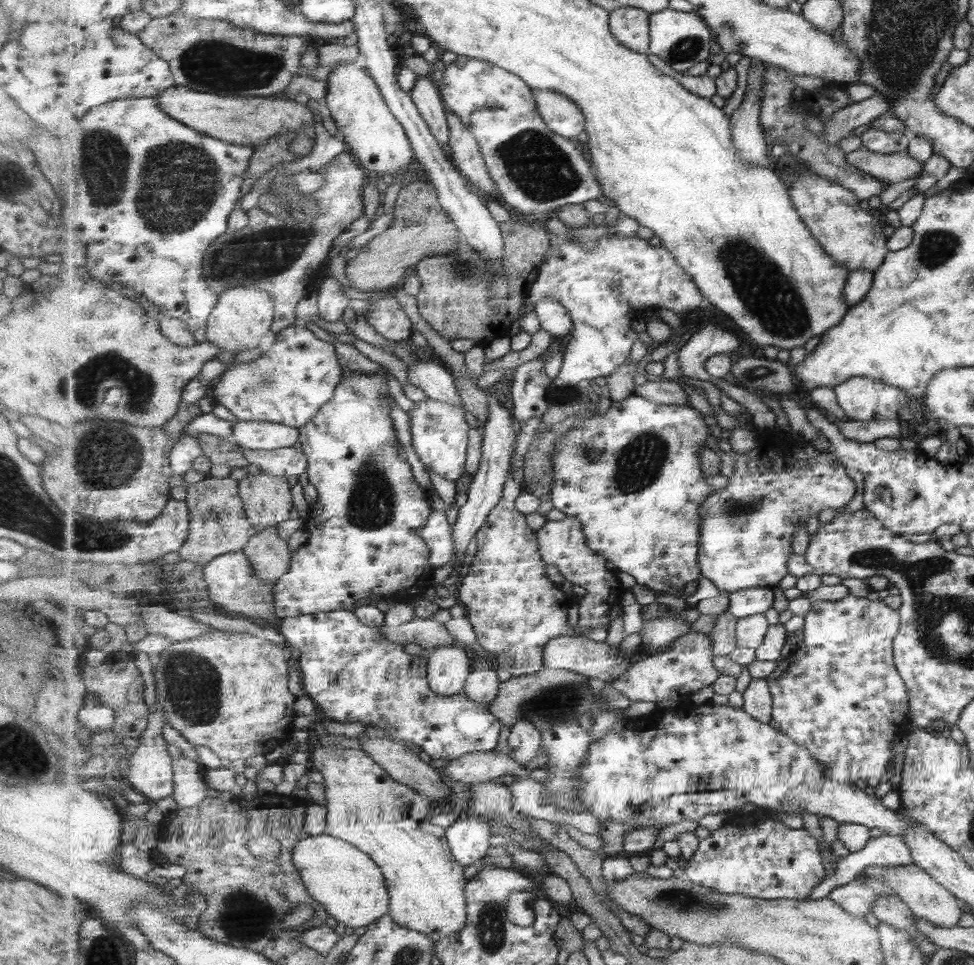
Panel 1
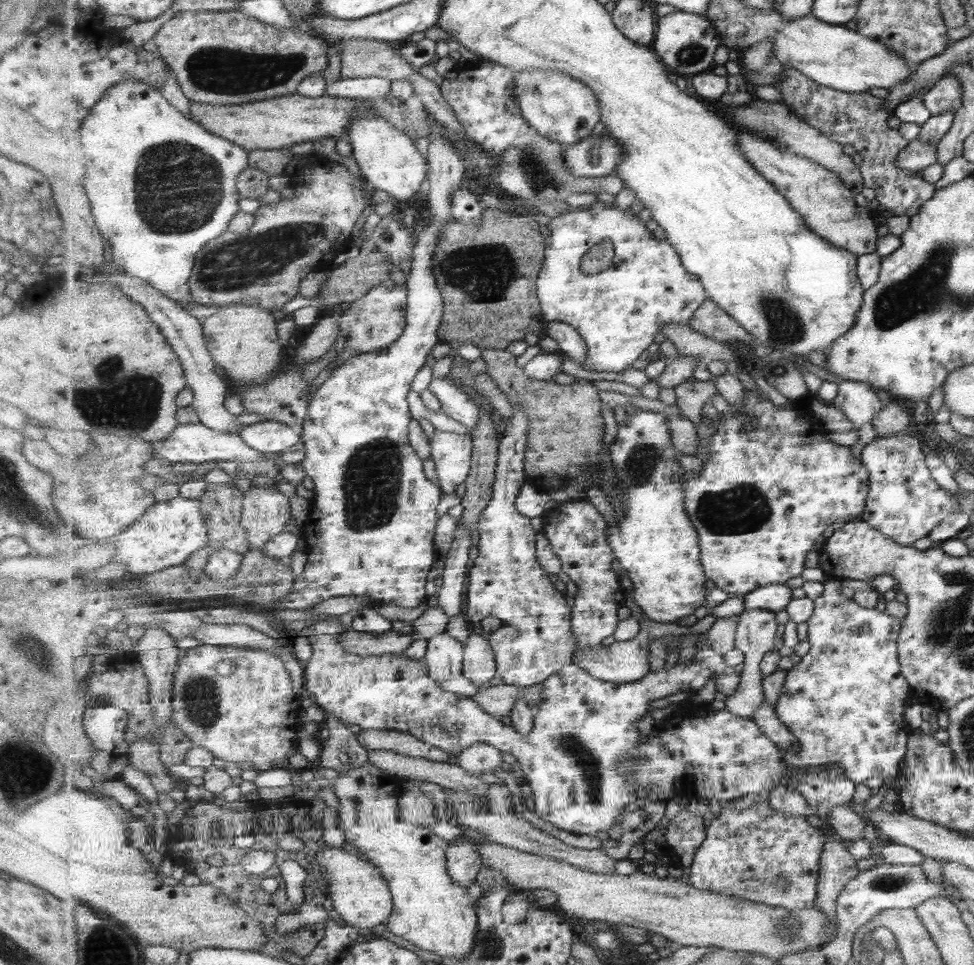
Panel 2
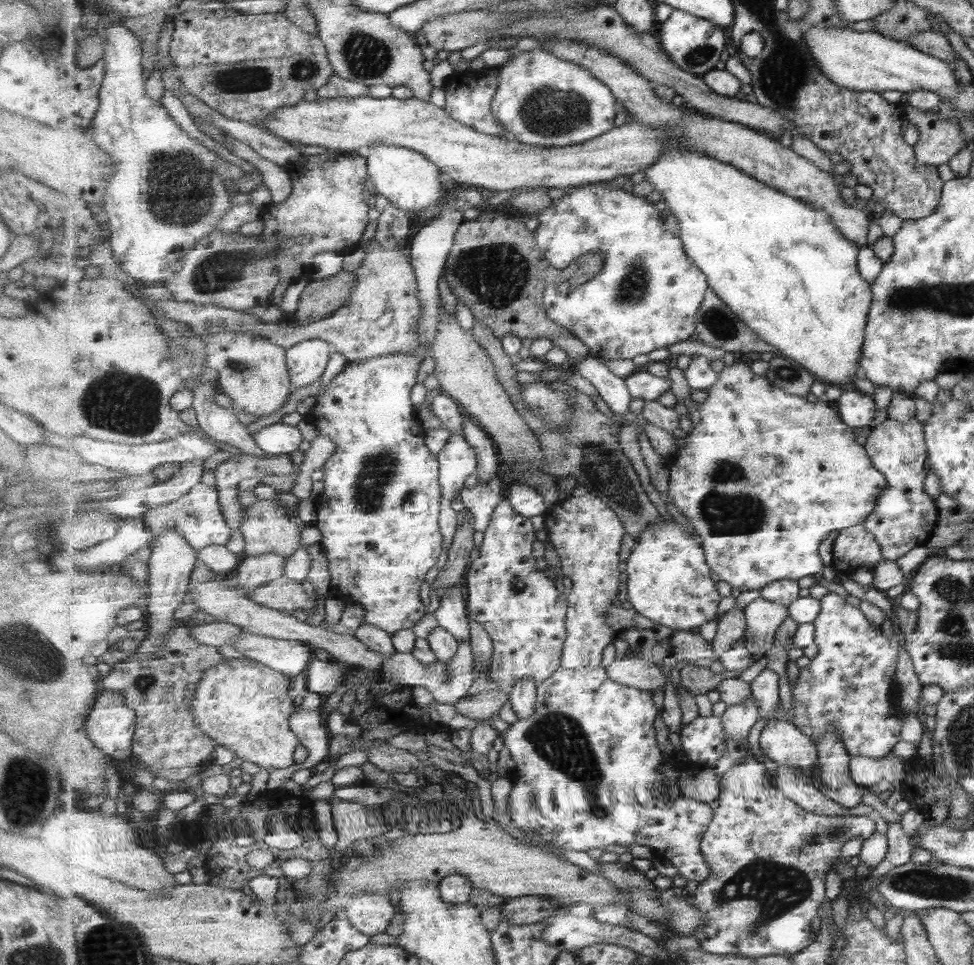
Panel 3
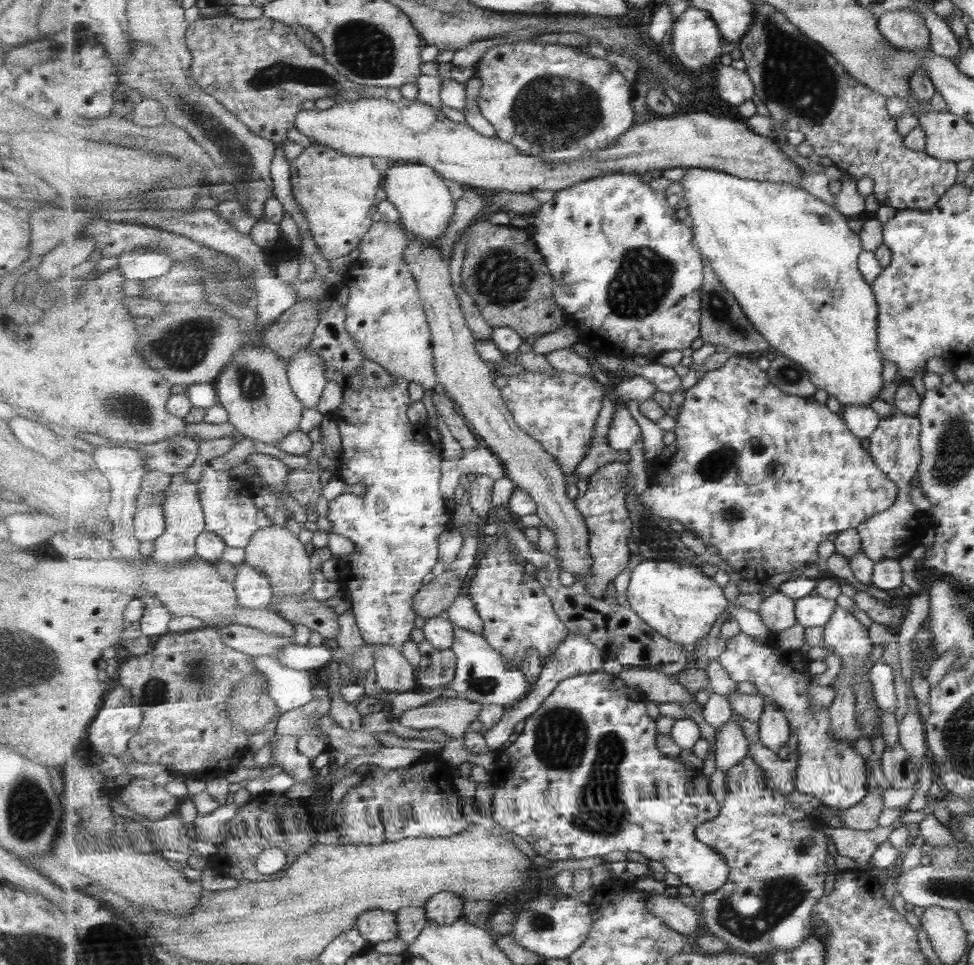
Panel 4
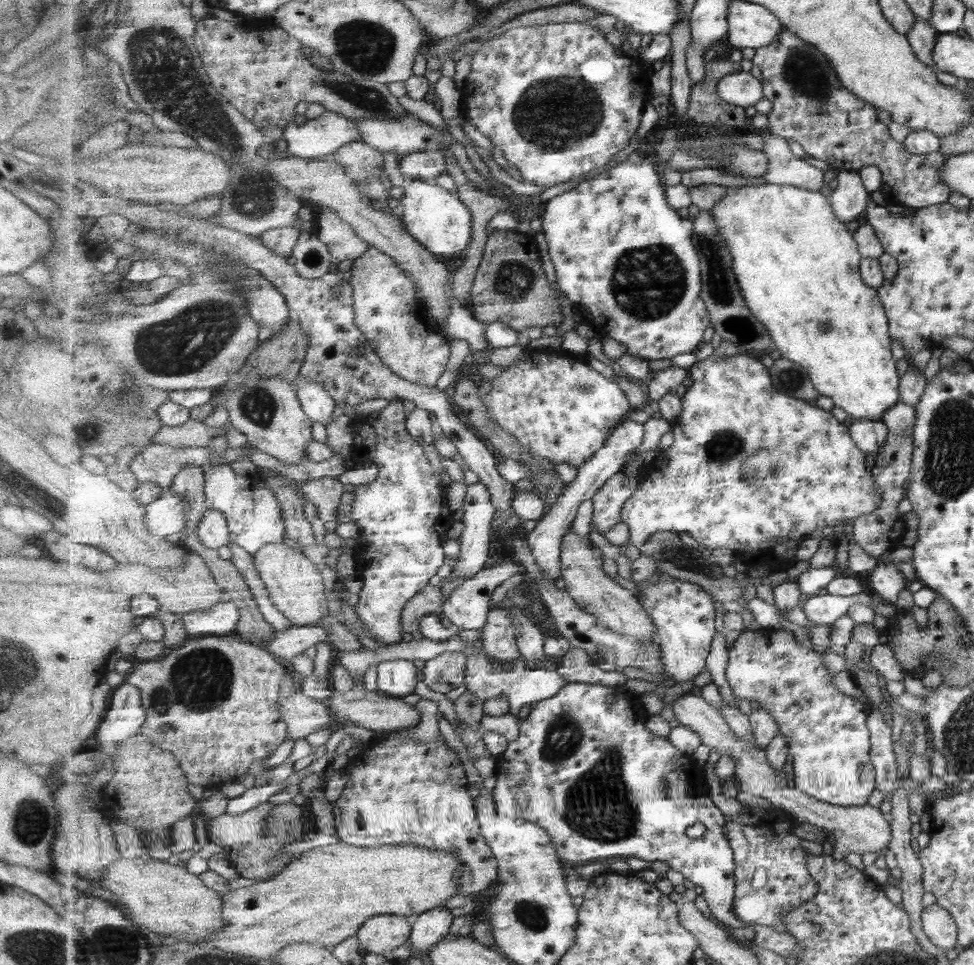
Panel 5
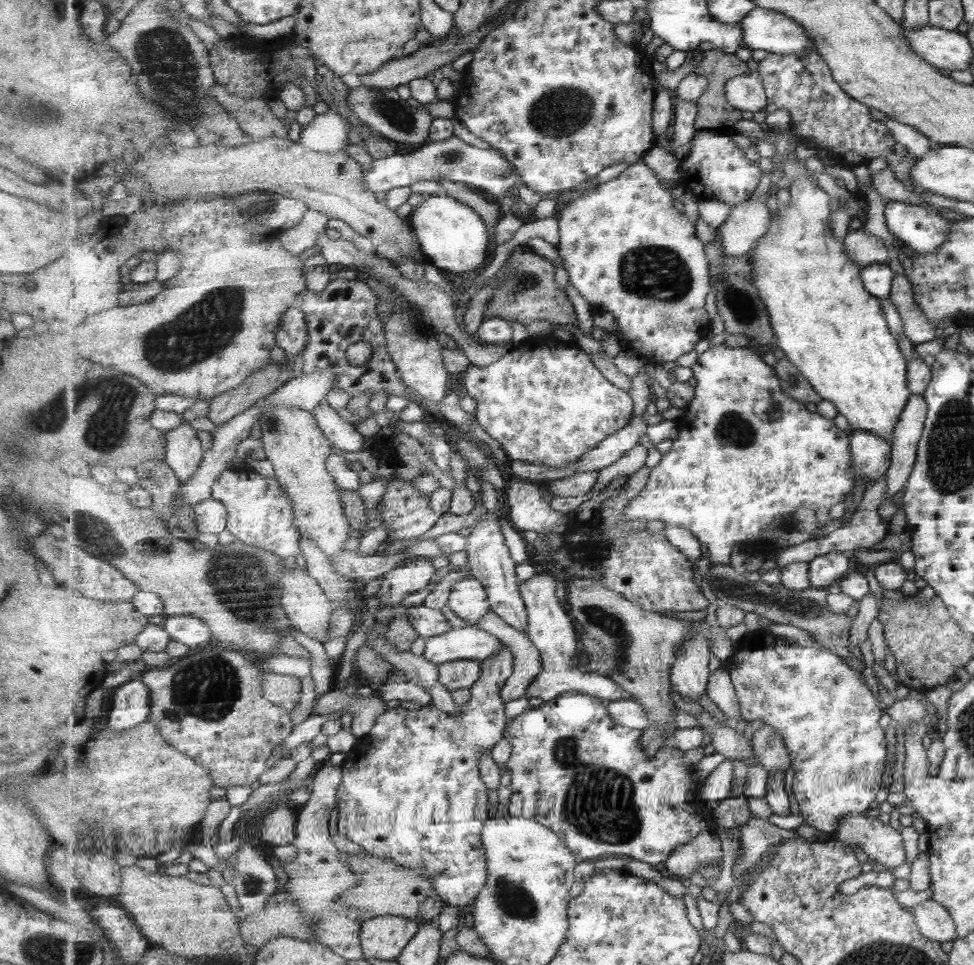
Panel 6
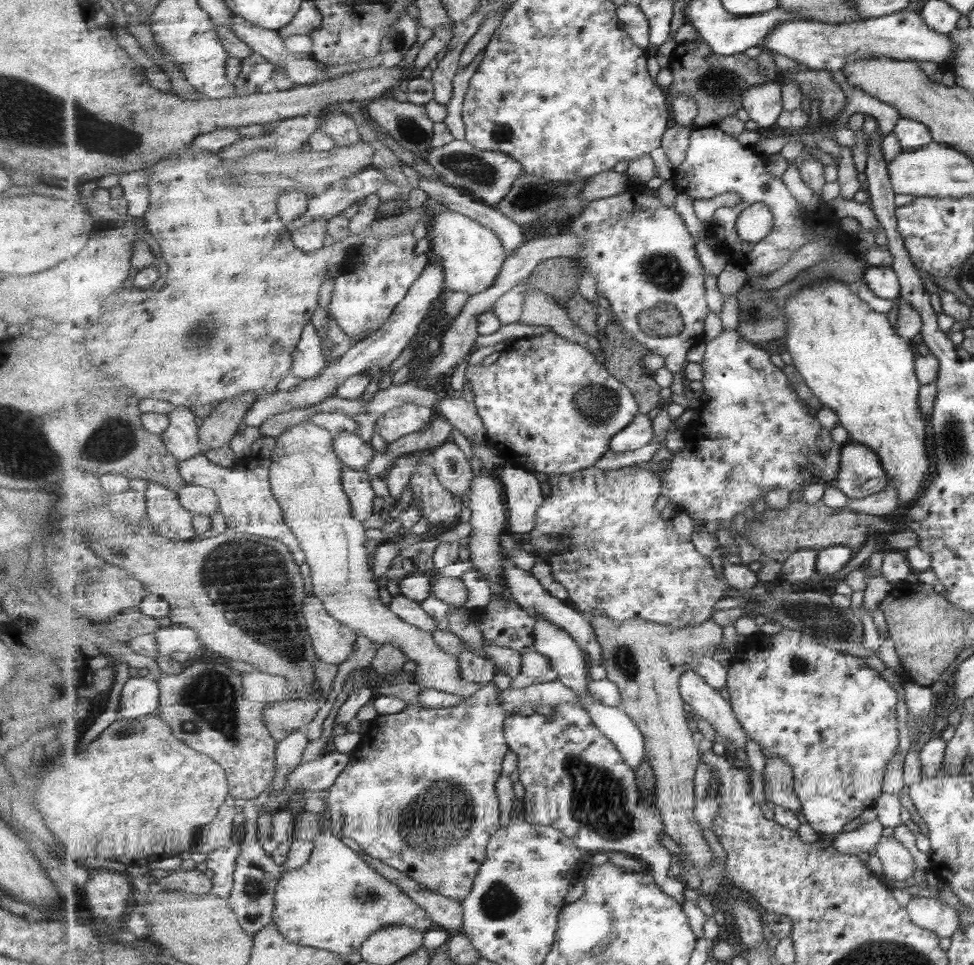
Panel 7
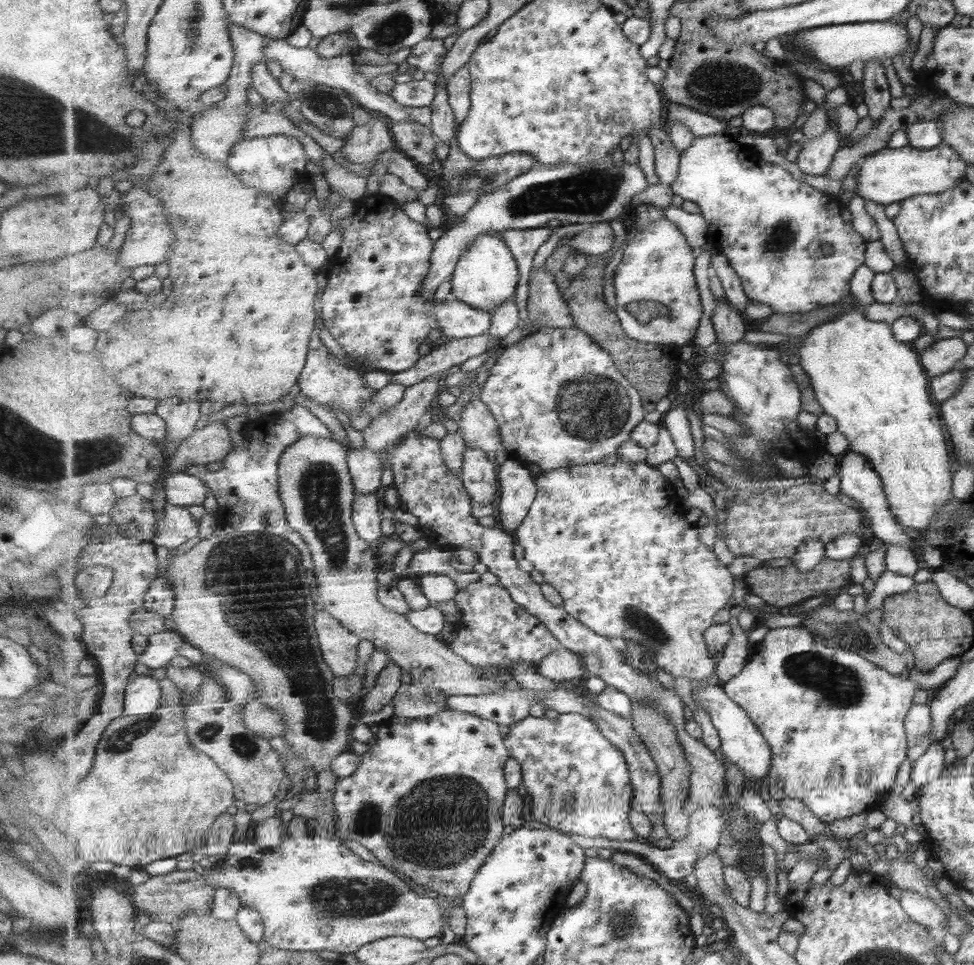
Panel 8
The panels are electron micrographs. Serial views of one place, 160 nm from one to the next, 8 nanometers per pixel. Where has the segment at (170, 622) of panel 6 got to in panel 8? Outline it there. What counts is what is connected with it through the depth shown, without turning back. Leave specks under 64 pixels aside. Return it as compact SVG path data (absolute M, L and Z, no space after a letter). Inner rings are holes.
M163 631L150 636L149 648L139 657L139 662L153 668L167 668L171 659L185 646L184 636L176 631Z

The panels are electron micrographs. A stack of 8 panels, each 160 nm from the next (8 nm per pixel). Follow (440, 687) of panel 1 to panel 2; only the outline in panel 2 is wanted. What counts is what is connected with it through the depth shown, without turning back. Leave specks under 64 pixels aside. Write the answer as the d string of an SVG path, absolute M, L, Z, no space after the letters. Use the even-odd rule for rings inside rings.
M449 632L428 639L428 651L424 656L428 672L433 680L443 682L464 675L465 644L457 635Z

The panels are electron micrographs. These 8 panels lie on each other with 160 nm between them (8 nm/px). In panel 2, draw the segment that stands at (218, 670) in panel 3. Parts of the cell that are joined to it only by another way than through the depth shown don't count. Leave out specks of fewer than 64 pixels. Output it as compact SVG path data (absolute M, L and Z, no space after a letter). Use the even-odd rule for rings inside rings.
M202 644L199 646L196 646L195 648L186 650L183 652L182 657L178 660L178 667L175 671L175 678L173 683L173 696L172 696L172 705L173 707L173 715L172 715L172 721L175 726L180 727L180 729L194 742L197 746L202 746L203 748L206 748L211 752L211 754L214 754L217 758L222 758L226 762L251 762L253 764L253 768L257 772L269 770L269 769L277 769L279 768L279 764L281 761L278 761L278 766L275 765L275 760L281 760L281 758L285 758L287 754L289 754L289 750L293 748L293 744L297 743L297 740L299 739L297 737L297 730L299 728L299 725L297 724L297 720L301 718L301 712L303 711L301 708L301 699L297 693L295 693L295 690L293 690L293 680L291 680L291 674L287 672L287 668L285 668L285 664L283 664L283 660L279 657L279 655L276 655L275 653L270 653L269 651L260 651L260 650L253 650L248 648L239 648L236 646L215 646L215 645L208 645L208 644Z

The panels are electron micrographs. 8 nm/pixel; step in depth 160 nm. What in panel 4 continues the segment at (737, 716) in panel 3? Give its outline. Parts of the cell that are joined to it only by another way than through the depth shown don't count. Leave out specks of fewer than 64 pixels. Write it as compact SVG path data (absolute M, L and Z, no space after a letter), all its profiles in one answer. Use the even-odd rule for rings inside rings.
M734 714L715 733L715 767L726 773L749 756L750 740Z

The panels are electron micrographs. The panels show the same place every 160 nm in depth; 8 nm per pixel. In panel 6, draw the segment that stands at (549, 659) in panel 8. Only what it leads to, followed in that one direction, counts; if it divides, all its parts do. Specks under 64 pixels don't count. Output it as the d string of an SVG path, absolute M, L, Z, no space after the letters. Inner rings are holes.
M493 611L487 613L478 626L512 648L515 655L514 673L505 683L501 694L505 704L521 698L533 679L543 671L541 651L535 646L529 634L513 628Z

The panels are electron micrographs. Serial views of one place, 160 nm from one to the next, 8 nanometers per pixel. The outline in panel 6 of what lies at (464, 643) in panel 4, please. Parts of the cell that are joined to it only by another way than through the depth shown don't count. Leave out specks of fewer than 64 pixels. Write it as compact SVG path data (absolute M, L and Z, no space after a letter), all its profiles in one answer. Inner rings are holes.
M577 668L568 671L541 671L529 684L524 696L549 702L571 691L590 694L607 702L634 698L627 689L611 678L596 671L580 672Z

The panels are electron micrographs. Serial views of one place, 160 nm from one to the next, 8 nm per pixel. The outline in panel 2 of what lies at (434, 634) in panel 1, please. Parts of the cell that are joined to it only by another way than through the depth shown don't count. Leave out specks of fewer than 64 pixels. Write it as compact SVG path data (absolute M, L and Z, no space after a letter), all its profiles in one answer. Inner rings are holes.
M349 628L342 634L342 644L346 651L359 656L381 656L384 654L403 655L418 639L415 632L388 630L384 633L366 633Z

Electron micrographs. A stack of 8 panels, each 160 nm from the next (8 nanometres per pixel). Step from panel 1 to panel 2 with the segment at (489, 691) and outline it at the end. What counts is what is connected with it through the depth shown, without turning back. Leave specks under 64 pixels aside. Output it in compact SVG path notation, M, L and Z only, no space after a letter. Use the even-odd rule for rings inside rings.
M472 633L465 642L464 675L481 691L497 677L496 654L485 636Z

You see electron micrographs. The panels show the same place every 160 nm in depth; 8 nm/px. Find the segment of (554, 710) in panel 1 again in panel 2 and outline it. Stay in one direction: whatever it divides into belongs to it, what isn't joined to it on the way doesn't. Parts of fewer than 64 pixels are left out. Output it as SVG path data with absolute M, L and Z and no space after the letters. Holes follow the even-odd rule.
M544 682L535 683L531 687L520 687L509 683L501 683L487 687L474 696L474 699L486 710L488 714L501 719L511 717L513 709L520 700L529 702L531 708L536 709L539 702L546 701Z

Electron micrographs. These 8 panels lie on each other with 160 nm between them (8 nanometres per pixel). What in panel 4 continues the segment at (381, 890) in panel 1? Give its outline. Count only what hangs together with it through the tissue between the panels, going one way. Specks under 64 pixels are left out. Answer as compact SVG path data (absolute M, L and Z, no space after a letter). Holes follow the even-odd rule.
M373 909L365 912L357 918L355 927L371 946L399 936L397 916L388 910Z

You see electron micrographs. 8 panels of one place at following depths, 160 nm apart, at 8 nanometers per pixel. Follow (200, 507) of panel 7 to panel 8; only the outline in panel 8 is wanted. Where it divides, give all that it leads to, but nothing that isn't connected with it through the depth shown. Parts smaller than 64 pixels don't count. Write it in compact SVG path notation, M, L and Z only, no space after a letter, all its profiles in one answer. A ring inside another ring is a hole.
M187 472L171 473L165 476L164 492L166 502L181 507L202 506L207 500L207 485L200 477Z

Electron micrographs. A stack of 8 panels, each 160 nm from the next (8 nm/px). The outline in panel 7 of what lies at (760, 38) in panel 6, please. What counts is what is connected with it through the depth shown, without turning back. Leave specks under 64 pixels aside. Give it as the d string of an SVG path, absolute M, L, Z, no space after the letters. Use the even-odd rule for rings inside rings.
M903 9L879 18L859 23L827 24L814 20L787 20L779 24L762 46L768 52L783 54L798 64L813 70L837 71L859 57L885 57L913 62L948 64L958 46L947 34L929 30L923 20L911 9Z

